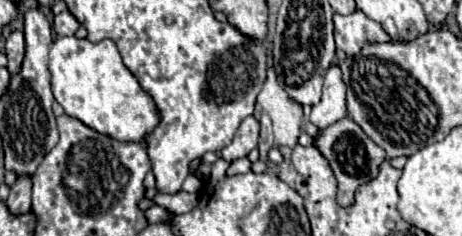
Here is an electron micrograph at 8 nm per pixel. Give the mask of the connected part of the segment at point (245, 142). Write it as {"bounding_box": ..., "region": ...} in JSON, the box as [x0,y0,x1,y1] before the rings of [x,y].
{"bounding_box":[220,117,260,161],"region":[[[246,117],[242,121],[242,125],[238,127],[234,139],[230,145],[226,145],[220,155],[224,161],[234,161],[234,159],[240,159],[240,157],[246,157],[258,143],[258,131],[260,131],[260,125],[254,117]]]}

